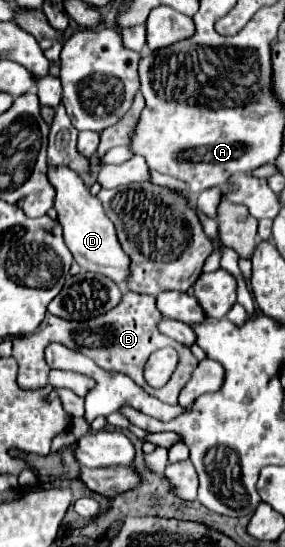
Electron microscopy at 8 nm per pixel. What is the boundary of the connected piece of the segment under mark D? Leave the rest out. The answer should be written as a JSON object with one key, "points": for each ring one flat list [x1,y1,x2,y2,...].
{"points":[[50,167,48,169,48,181,52,183,56,191,54,209,58,213,58,221,64,229,64,241,74,255,74,261,84,269,92,273,100,273,110,277,114,283,124,283,128,275,128,255,122,251,114,223,106,217,102,203,90,195,84,181,78,177,78,173,70,171,68,167]]}

